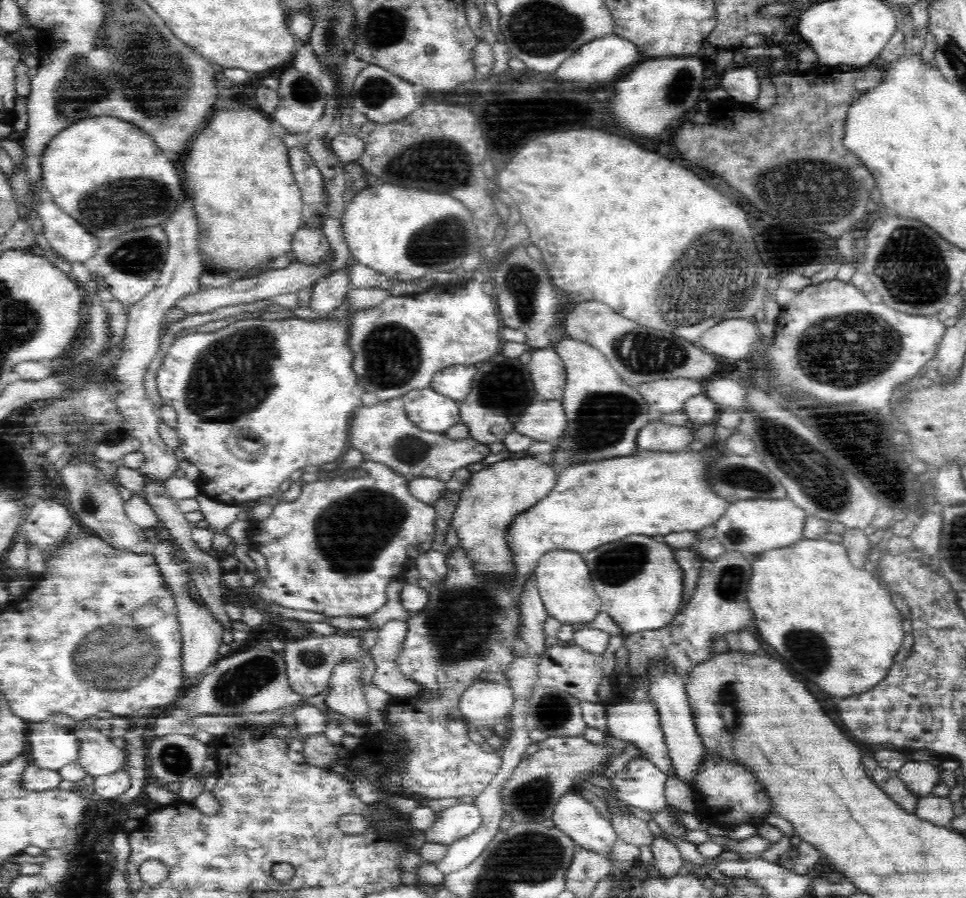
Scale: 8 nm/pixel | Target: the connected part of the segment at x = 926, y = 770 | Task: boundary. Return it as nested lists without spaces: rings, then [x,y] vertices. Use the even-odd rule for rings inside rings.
[[[906,761],[897,770],[897,775],[916,796],[932,795],[932,788],[940,782],[940,769],[937,764],[922,761]]]

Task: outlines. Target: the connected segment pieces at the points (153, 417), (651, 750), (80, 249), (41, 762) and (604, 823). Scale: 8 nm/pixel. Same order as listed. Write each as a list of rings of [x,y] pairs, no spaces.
[[[184,200],[181,205],[180,210],[169,218],[164,229],[169,245],[160,278],[142,300],[128,306],[128,324],[123,334],[122,353],[111,364],[113,376],[115,380],[119,380],[119,412],[123,412],[127,420],[131,420],[127,424],[128,434],[140,440],[139,451],[145,456],[144,464],[139,468],[140,474],[145,479],[156,479],[156,482],[164,482],[174,476],[175,470],[179,468],[179,461],[174,451],[158,435],[161,418],[154,413],[152,400],[146,395],[144,380],[148,366],[160,348],[161,322],[166,311],[174,307],[178,298],[196,294],[200,290],[200,274],[204,272],[204,259],[197,246],[197,222],[192,200]]]
[[[613,697],[608,703],[606,713],[609,736],[616,740],[633,742],[644,753],[644,756],[669,778],[676,775],[660,726],[659,714],[651,698],[642,702],[619,702]]]
[[[42,202],[37,206],[38,216],[42,220],[43,233],[53,252],[73,265],[82,265],[85,260],[92,258],[100,248],[102,242],[94,233],[87,231],[83,224],[74,220],[68,213],[60,209],[54,202]]]
[[[30,722],[31,762],[42,769],[58,771],[66,764],[78,762],[80,743],[70,729],[49,722]]]
[[[566,793],[554,806],[555,827],[576,843],[576,850],[586,848],[600,855],[613,852],[617,832],[609,820],[578,794]]]

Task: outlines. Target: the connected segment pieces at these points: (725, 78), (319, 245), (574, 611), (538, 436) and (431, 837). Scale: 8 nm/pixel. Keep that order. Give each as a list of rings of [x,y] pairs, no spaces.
[[[738,66],[732,72],[726,71],[721,76],[718,87],[728,92],[732,96],[731,100],[749,105],[758,99],[761,84],[758,84],[754,68]]]
[[[300,226],[291,244],[295,262],[300,264],[320,264],[329,252],[327,237],[322,228],[307,228]]]
[[[554,549],[540,558],[534,574],[538,594],[546,607],[546,613],[552,619],[562,624],[586,624],[604,611],[600,597],[592,585],[591,574],[583,554],[572,550]]]
[[[533,400],[517,418],[514,428],[535,441],[554,443],[564,436],[566,422],[561,401]]]
[[[459,803],[437,813],[436,823],[424,830],[428,842],[452,844],[463,836],[470,836],[482,825],[483,819],[474,803]]]

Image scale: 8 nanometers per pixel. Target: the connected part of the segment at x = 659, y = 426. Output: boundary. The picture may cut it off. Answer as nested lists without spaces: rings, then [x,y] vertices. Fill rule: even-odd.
[[[654,418],[640,429],[637,443],[641,451],[680,452],[694,440],[688,430],[690,426],[690,422],[683,426],[666,425]]]

